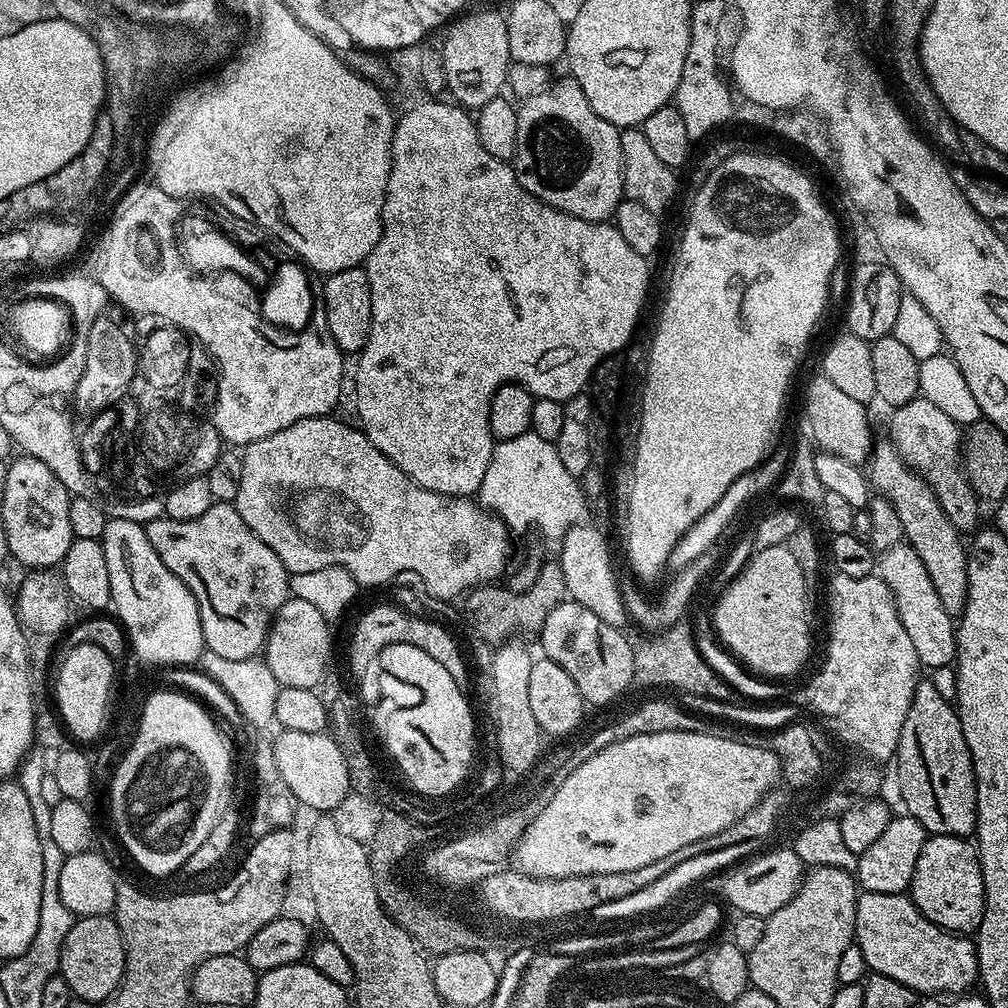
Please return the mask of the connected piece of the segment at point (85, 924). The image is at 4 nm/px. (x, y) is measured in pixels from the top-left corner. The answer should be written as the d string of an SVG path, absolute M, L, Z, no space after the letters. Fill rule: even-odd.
M111 915L77 919L60 951L59 975L66 978L73 997L86 1002L105 1000L119 988L124 976L124 939Z

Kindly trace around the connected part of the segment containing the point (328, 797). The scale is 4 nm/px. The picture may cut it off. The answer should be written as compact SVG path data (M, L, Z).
M287 730L283 739L277 739L270 744L282 780L288 780L296 795L307 800L308 804L313 804L317 814L332 814L332 811L338 806L340 808L350 796L348 768L340 749L340 741L335 735L328 735L327 731Z

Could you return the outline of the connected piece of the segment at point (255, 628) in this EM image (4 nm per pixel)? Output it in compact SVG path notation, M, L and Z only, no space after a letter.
M214 502L210 510L198 518L161 518L143 527L158 557L185 583L197 600L205 649L222 658L250 660L259 657L276 611L289 599L290 573L282 566L278 554L274 554L274 550L270 550L270 546L266 546L250 526L246 526L246 522L242 522L242 514L238 514L235 503Z

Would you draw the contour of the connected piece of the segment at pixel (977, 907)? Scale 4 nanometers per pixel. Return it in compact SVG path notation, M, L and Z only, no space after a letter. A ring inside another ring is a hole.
M929 835L922 846L922 854L918 854L918 866L914 866L910 898L926 919L947 932L979 932L984 917L984 875L977 845L962 836Z

